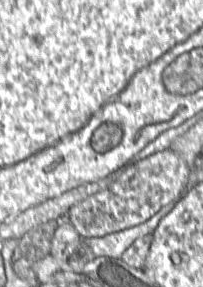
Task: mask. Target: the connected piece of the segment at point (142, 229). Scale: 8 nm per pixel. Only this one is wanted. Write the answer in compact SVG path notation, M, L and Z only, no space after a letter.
M174 200L163 206L147 221L118 232L107 234L103 237L82 239L92 249L95 257L120 258L124 251L139 237L153 233L161 219L167 215L177 201Z

